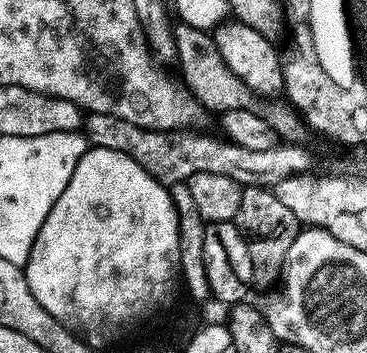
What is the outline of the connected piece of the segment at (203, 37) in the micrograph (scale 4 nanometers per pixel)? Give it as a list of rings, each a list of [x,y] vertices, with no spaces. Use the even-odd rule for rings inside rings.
[[[179,23],[173,29],[172,40],[173,38],[174,48],[178,51],[178,64],[182,67],[182,74],[186,78],[184,79],[185,87],[190,89],[207,113],[221,114],[228,110],[252,110],[258,112],[264,118],[264,122],[268,122],[268,126],[272,126],[272,130],[276,130],[276,134],[283,141],[296,145],[303,143],[306,124],[298,117],[298,112],[294,109],[297,107],[290,102],[281,104],[278,98],[263,99],[266,101],[261,104],[258,101],[261,100],[259,93],[244,86],[244,82],[240,82],[240,78],[236,78],[232,70],[228,70],[228,62],[220,58],[214,45],[214,37],[209,31],[194,29],[188,24]]]

